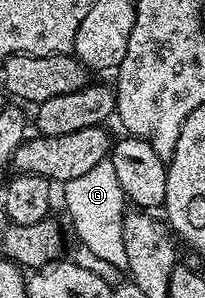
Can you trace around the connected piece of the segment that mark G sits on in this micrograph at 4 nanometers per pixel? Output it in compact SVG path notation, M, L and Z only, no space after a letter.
M104 160L96 163L92 171L87 171L85 175L79 175L77 179L65 182L62 197L66 200L66 213L70 216L70 225L74 228L74 233L78 236L76 239L78 245L83 245L99 259L112 263L113 266L125 271L128 267L128 254L124 247L124 227L122 218L128 212L128 202L124 191L120 187L120 179L116 176L116 167L112 167L110 160Z

